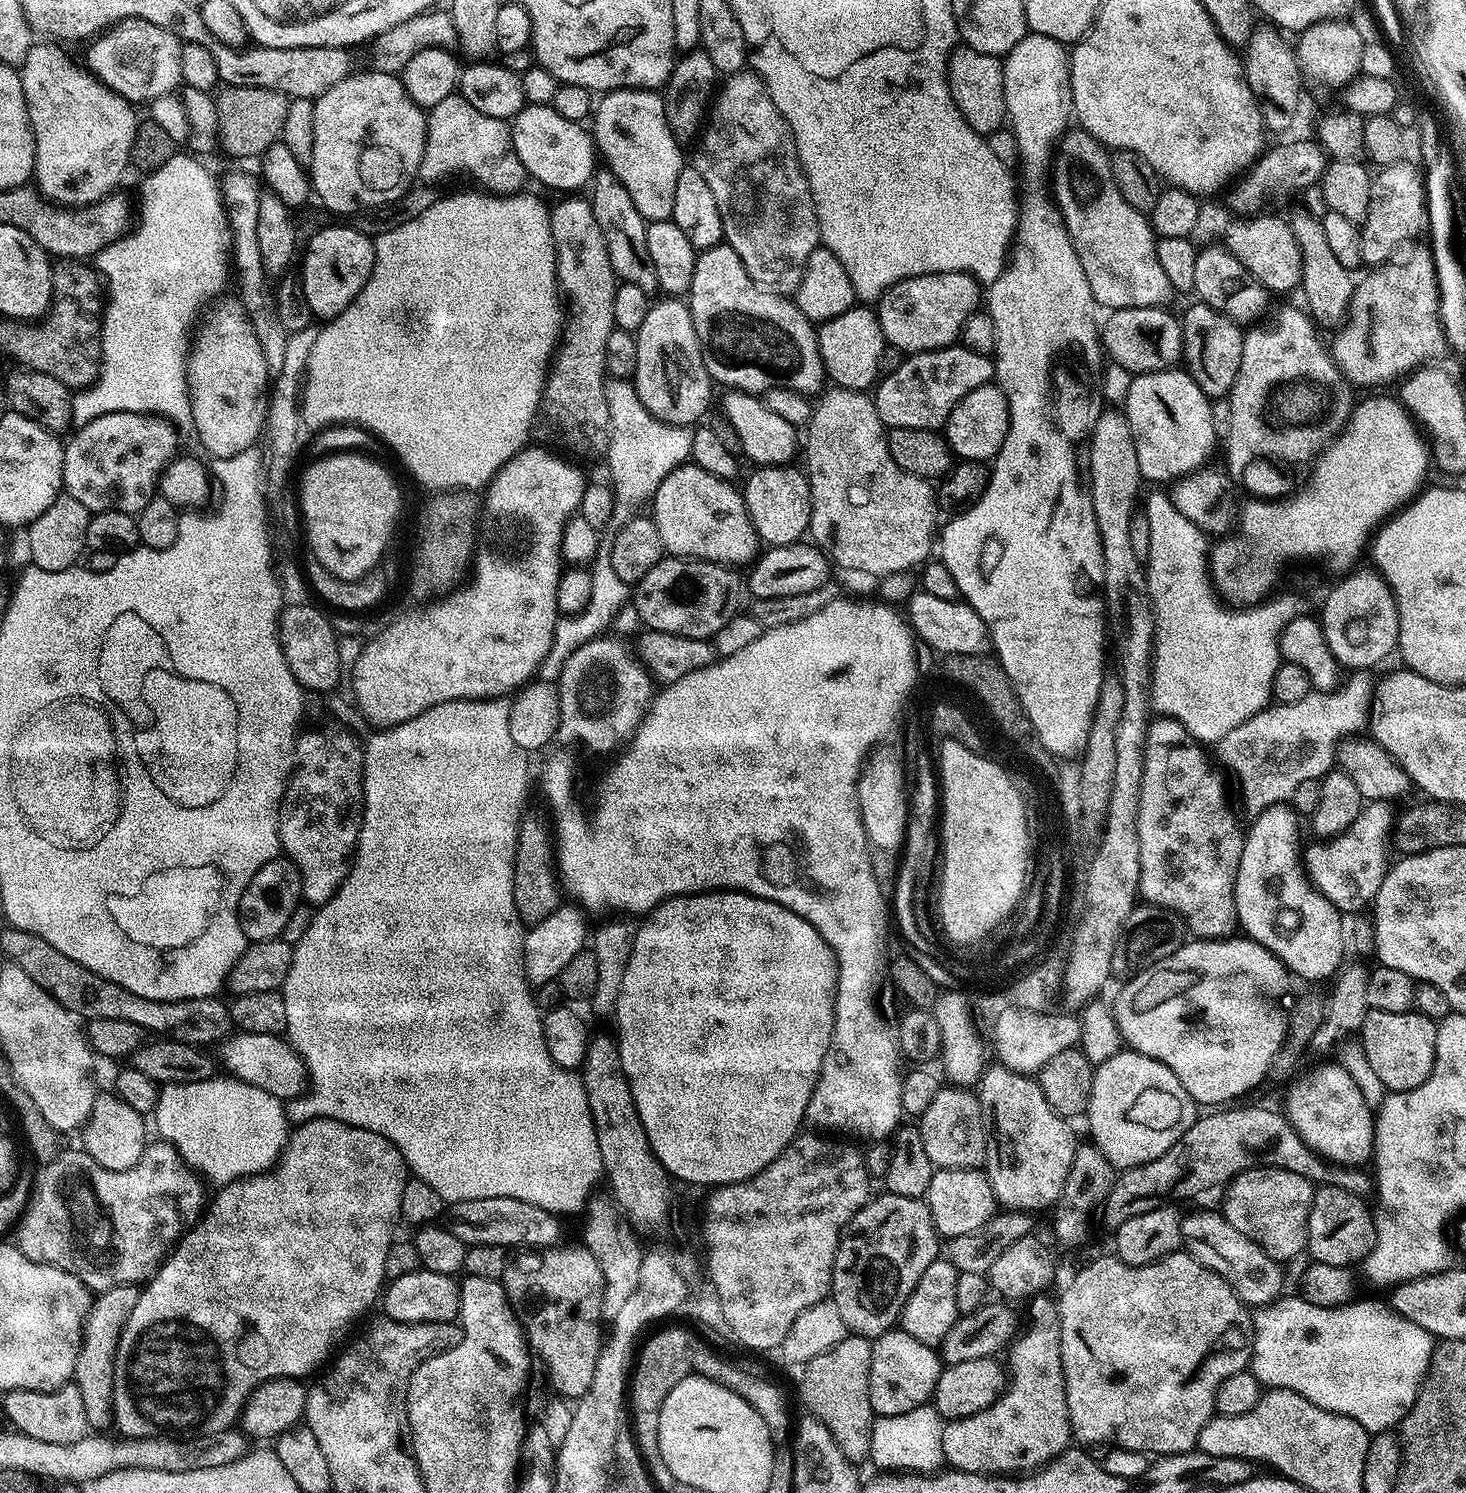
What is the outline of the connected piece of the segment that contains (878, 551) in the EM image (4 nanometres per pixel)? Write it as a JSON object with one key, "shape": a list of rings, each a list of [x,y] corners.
{"shape":[[[832,386],[820,398],[820,401],[818,399],[815,401],[812,409],[812,417],[806,425],[808,445],[805,448],[803,445],[802,448],[802,452],[808,455],[806,475],[808,485],[810,486],[810,494],[812,495],[812,513],[810,514],[810,522],[808,523],[811,543],[819,548],[835,567],[837,564],[838,567],[849,568],[852,572],[869,572],[874,578],[888,576],[892,572],[906,572],[915,569],[915,564],[917,566],[923,565],[933,555],[934,533],[937,531],[936,512],[938,513],[938,501],[933,485],[925,480],[923,476],[915,476],[913,472],[902,470],[902,466],[898,466],[898,462],[894,462],[894,458],[890,458],[890,446],[888,445],[888,437],[886,435],[886,425],[878,418],[875,399],[867,391],[855,392],[849,388]]]}

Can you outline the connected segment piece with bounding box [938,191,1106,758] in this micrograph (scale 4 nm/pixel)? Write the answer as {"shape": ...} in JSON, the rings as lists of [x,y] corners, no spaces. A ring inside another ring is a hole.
{"shape":[[[1047,191],[1044,192],[1028,192],[1023,193],[1022,199],[1018,204],[1018,223],[1016,226],[1016,234],[1014,237],[1014,247],[1010,252],[1010,259],[1007,261],[1003,274],[993,280],[986,288],[986,310],[990,314],[990,318],[994,322],[994,330],[996,331],[996,350],[994,353],[994,363],[996,365],[996,375],[994,377],[995,383],[1006,394],[1008,399],[1008,413],[1010,414],[1010,422],[1008,423],[1008,433],[1006,434],[1006,442],[1002,442],[1000,453],[994,457],[994,463],[990,468],[990,475],[988,477],[988,485],[984,491],[983,496],[974,504],[969,504],[967,508],[963,509],[948,525],[943,528],[938,536],[938,556],[946,566],[946,570],[953,575],[956,584],[956,591],[961,597],[972,607],[978,614],[978,618],[982,618],[982,622],[988,628],[988,635],[990,637],[991,647],[994,649],[994,656],[998,661],[1000,667],[1008,675],[1009,682],[1012,684],[1013,690],[1016,692],[1017,698],[1020,700],[1021,706],[1024,708],[1025,714],[1028,715],[1029,722],[1032,724],[1032,731],[1035,732],[1037,739],[1041,746],[1044,747],[1045,753],[1049,757],[1060,758],[1060,756],[1076,756],[1079,757],[1081,753],[1088,747],[1088,739],[1092,730],[1092,723],[1096,717],[1096,707],[1098,706],[1098,696],[1104,685],[1106,673],[1104,673],[1104,640],[1106,644],[1106,605],[1102,595],[1104,587],[1104,559],[1102,558],[1102,542],[1098,534],[1098,522],[1094,518],[1094,506],[1092,505],[1092,493],[1089,485],[1086,483],[1086,468],[1082,461],[1086,456],[1086,441],[1091,437],[1094,426],[1098,422],[1101,412],[1105,411],[1106,404],[1102,399],[1102,384],[1098,379],[1098,369],[1101,367],[1100,356],[1102,357],[1102,332],[1098,327],[1098,320],[1096,324],[1096,312],[1098,313],[1098,305],[1094,294],[1090,290],[1090,282],[1086,282],[1086,274],[1082,270],[1082,262],[1078,262],[1078,254],[1074,250],[1074,246],[1070,242],[1070,236],[1064,226],[1064,221],[1061,220],[1059,212],[1055,205],[1050,201],[1050,196]]]}

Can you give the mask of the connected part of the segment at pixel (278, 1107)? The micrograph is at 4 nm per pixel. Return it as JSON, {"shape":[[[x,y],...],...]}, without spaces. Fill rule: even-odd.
{"shape":[[[235,1078],[220,1079],[194,1084],[198,1102],[208,1104],[210,1118],[218,1118],[216,1126],[208,1124],[208,1144],[204,1144],[204,1138],[180,1138],[180,1128],[166,1128],[166,1108],[180,1108],[180,1084],[166,1084],[160,1088],[154,1128],[159,1139],[171,1144],[193,1172],[205,1181],[213,1180],[216,1186],[225,1186],[235,1180],[243,1180],[246,1176],[268,1172],[288,1146],[290,1121],[285,1101],[274,1098],[274,1094],[266,1094],[266,1090],[240,1092],[244,1085],[242,1081]]]}

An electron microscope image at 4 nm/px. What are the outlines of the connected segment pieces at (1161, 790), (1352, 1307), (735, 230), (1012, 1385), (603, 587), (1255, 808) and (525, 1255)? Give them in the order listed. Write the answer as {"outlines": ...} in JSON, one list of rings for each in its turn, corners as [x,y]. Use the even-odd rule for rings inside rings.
{"outlines":[[[[1167,718],[1153,719],[1149,725],[1148,751],[1144,763],[1142,807],[1138,826],[1140,839],[1140,890],[1147,903],[1161,904],[1177,912],[1193,937],[1222,940],[1237,931],[1234,882],[1242,858],[1245,833],[1240,832],[1231,814],[1224,809],[1224,788],[1212,770],[1205,749],[1187,730]]],[[[1281,1298],[1275,1304],[1260,1306],[1254,1312],[1252,1362],[1250,1371],[1261,1385],[1285,1388],[1302,1394],[1314,1406],[1330,1410],[1358,1422],[1370,1434],[1384,1434],[1403,1420],[1432,1360],[1434,1337],[1414,1322],[1399,1316],[1389,1307],[1382,1308],[1370,1300],[1341,1304],[1339,1308],[1314,1306],[1302,1298]]],[[[751,70],[731,73],[725,80],[728,81],[724,89],[722,84],[715,93],[710,115],[695,145],[694,167],[702,178],[706,178],[706,186],[710,186],[714,193],[714,202],[718,202],[724,227],[724,240],[742,260],[746,274],[750,274],[752,281],[768,292],[792,294],[800,285],[810,254],[822,244],[808,179],[800,165],[790,126],[774,106],[763,80]]],[[[1048,1316],[1041,1324],[1032,1324],[1028,1332],[1019,1333],[1020,1360],[1012,1364],[1012,1381],[1007,1381],[1000,1396],[986,1410],[961,1420],[945,1423],[942,1430],[944,1464],[958,1472],[977,1472],[981,1476],[997,1474],[1028,1474],[1052,1463],[1057,1456],[1067,1452],[1073,1443],[1072,1423],[1066,1402],[1066,1386],[1060,1353],[1060,1321]]],[[[609,379],[605,383],[605,396],[606,405],[609,407],[611,428],[606,453],[609,476],[607,479],[610,481],[614,494],[614,514],[610,514],[610,522],[600,532],[596,558],[590,564],[592,573],[590,602],[580,612],[564,614],[557,619],[556,628],[553,630],[552,645],[538,669],[539,675],[544,678],[552,678],[560,673],[566,658],[570,658],[570,654],[574,654],[578,646],[595,640],[601,635],[607,629],[604,627],[615,618],[616,611],[627,600],[629,603],[630,585],[622,582],[622,578],[618,578],[618,573],[615,572],[610,562],[610,553],[614,550],[614,538],[618,530],[626,526],[626,522],[630,522],[637,516],[632,508],[639,513],[641,510],[636,507],[636,504],[640,505],[640,500],[648,504],[644,496],[648,496],[648,492],[656,492],[662,478],[666,478],[666,474],[680,467],[692,454],[693,429],[682,424],[667,424],[654,418],[654,414],[650,414],[650,410],[642,406],[642,398],[638,398],[635,383],[631,379]]],[[[1364,670],[1353,671],[1349,676],[1352,677],[1349,680],[1347,677],[1331,692],[1313,690],[1306,694],[1306,698],[1302,698],[1302,702],[1273,703],[1251,716],[1246,722],[1242,722],[1242,726],[1234,726],[1234,730],[1230,730],[1226,738],[1216,741],[1216,756],[1236,775],[1236,780],[1240,783],[1240,792],[1244,795],[1244,804],[1252,814],[1259,814],[1267,808],[1275,808],[1291,801],[1294,790],[1298,790],[1298,785],[1302,782],[1320,780],[1328,772],[1333,771],[1340,745],[1349,738],[1363,733],[1360,732],[1363,728],[1365,731],[1370,720],[1374,680],[1371,680],[1368,677],[1371,675]]],[[[553,1246],[524,1250],[509,1259],[503,1278],[508,1305],[523,1328],[529,1349],[540,1355],[552,1375],[553,1393],[579,1398],[594,1382],[594,1366],[602,1351],[600,1320],[604,1310],[604,1279],[598,1258],[584,1246]]]]}

